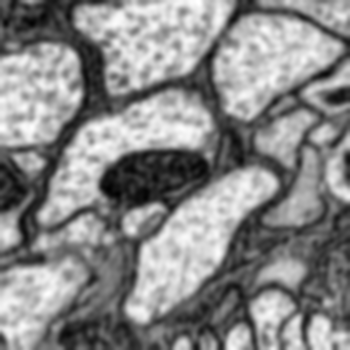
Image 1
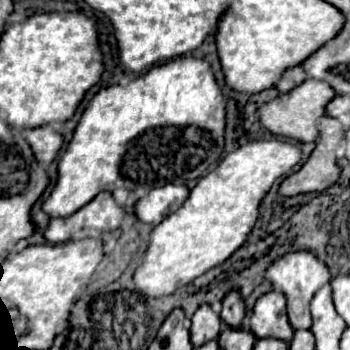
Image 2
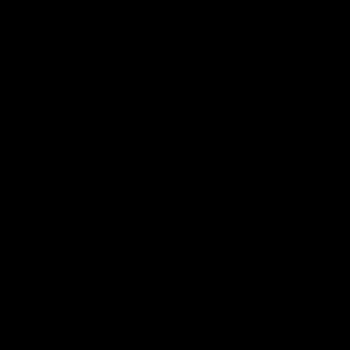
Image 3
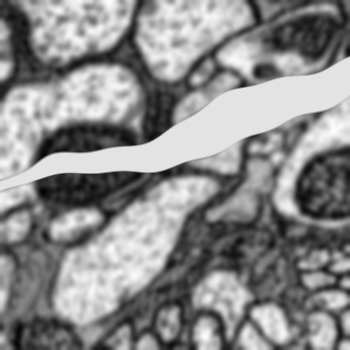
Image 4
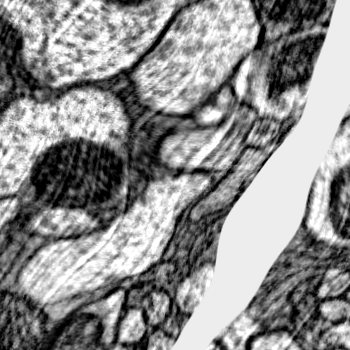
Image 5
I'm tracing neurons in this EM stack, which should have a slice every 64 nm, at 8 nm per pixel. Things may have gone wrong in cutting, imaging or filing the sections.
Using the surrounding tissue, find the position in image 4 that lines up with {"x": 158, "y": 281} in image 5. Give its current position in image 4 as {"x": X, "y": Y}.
{"x": 162, "y": 289}

